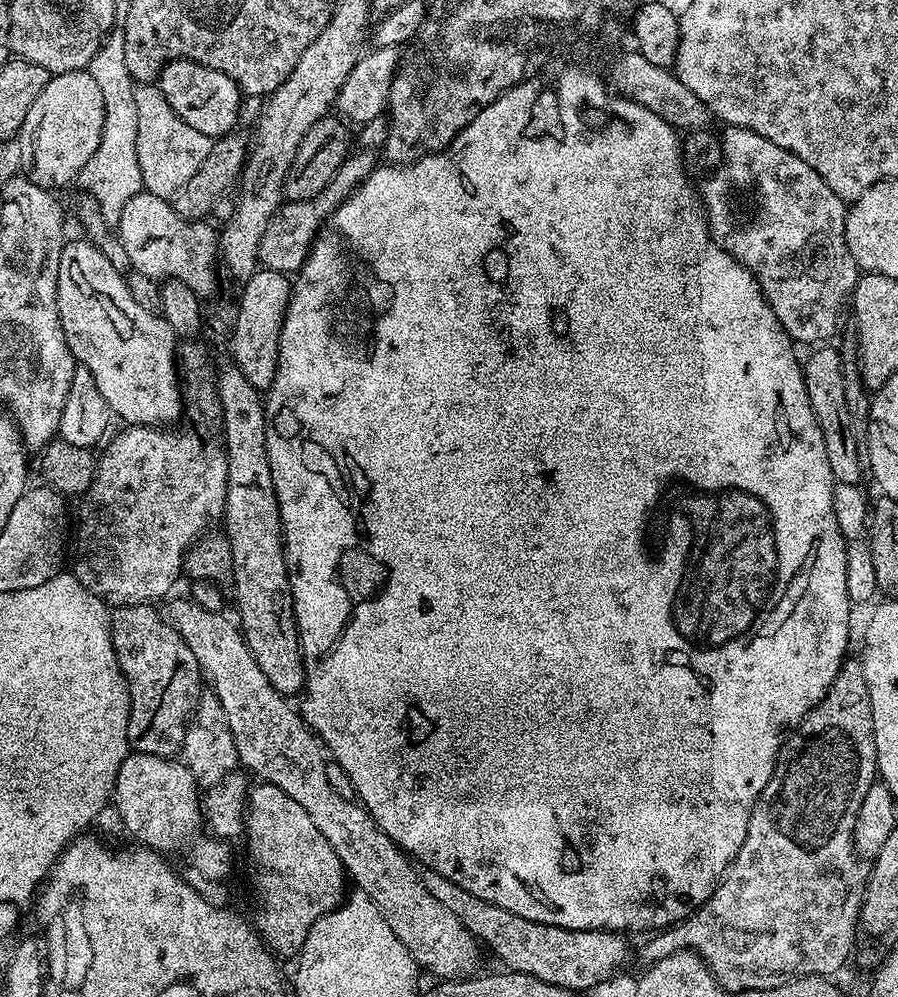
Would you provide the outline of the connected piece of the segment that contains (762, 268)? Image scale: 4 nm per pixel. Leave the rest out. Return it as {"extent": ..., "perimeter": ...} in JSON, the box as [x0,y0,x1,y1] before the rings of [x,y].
{"extent":[698,126,858,346],"perimeter":[[[728,126],[723,130],[725,132],[722,132],[720,141],[720,164],[712,169],[710,174],[703,177],[704,189],[699,189],[698,192],[706,217],[706,231],[712,235],[713,245],[719,248],[721,253],[734,257],[738,264],[744,265],[745,269],[752,273],[752,279],[759,282],[760,294],[766,298],[770,311],[775,314],[778,322],[782,322],[785,336],[790,337],[793,342],[800,343],[801,340],[804,344],[812,344],[808,346],[831,341],[828,339],[839,330],[840,315],[849,307],[852,291],[858,279],[856,260],[846,246],[845,201],[841,200],[838,194],[834,194],[834,190],[830,190],[830,186],[826,186],[826,182],[822,182],[820,175],[810,166],[806,166],[806,162],[802,162],[802,158],[790,154],[790,150],[786,150],[782,146],[774,146],[774,142],[770,142],[770,138],[762,138],[762,134],[754,134],[754,130],[745,128]]]}

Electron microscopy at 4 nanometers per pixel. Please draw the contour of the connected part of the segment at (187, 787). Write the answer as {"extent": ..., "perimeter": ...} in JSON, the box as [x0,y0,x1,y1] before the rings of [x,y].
{"extent":[114,751,202,848],"perimeter":[[[129,751],[118,770],[114,808],[124,828],[145,848],[176,848],[202,828],[202,789],[179,759]]]}

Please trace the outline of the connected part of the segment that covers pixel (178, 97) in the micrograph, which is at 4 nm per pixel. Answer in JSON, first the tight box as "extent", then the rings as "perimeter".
{"extent":[158,60,242,138],"perimeter":[[[171,60],[160,71],[158,86],[162,94],[166,94],[166,102],[170,102],[170,110],[182,118],[194,130],[213,138],[229,135],[232,128],[240,120],[242,93],[240,88],[226,74],[218,70],[210,70],[193,60]]]}

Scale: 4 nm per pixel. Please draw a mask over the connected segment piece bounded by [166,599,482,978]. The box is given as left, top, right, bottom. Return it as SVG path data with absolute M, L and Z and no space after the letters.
M171 600L167 601L167 619L195 654L203 679L212 683L211 695L218 698L226 712L240 764L263 783L286 790L310 814L314 826L322 830L334 854L338 854L351 883L353 880L356 883L353 885L378 906L390 930L398 934L398 942L410 950L425 973L433 972L436 978L471 977L479 969L476 967L482 953L476 937L420 884L419 871L412 869L413 861L374 823L370 813L355 799L347 800L332 789L333 781L326 778L326 752L321 741L304 723L303 715L297 709L295 712L282 693L274 690L266 674L262 674L239 623L192 600Z

